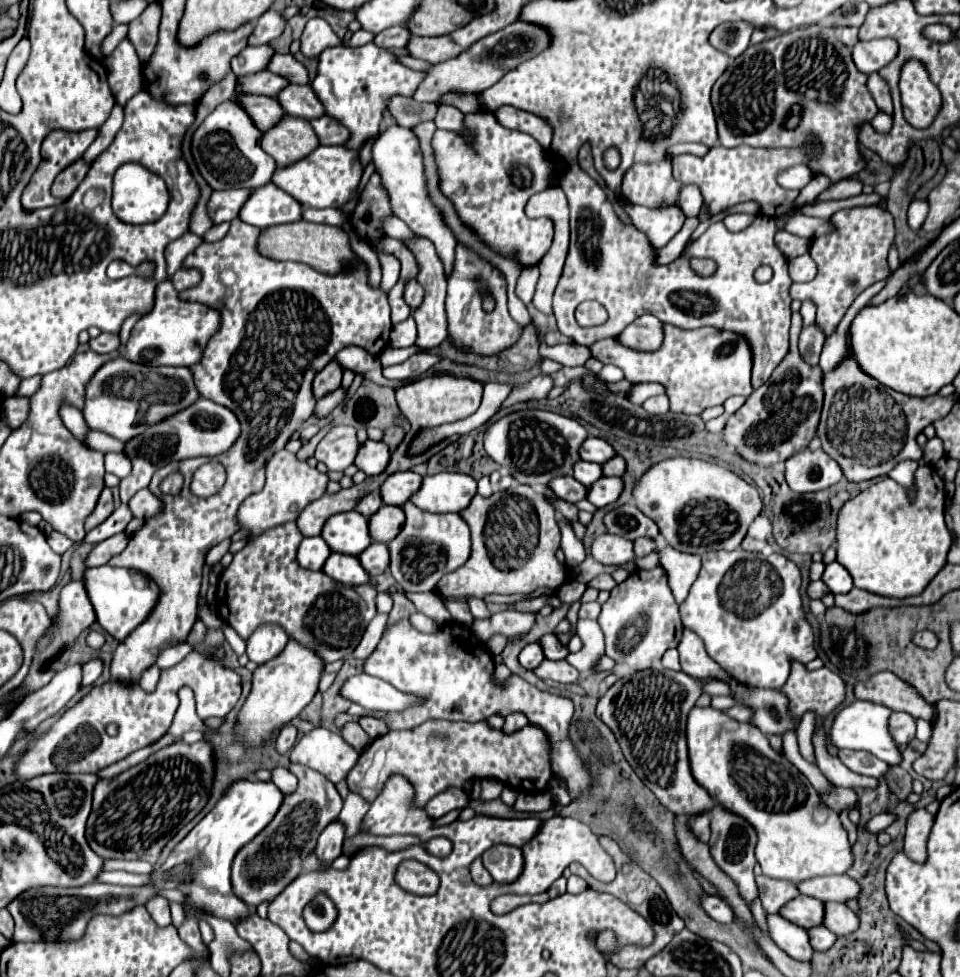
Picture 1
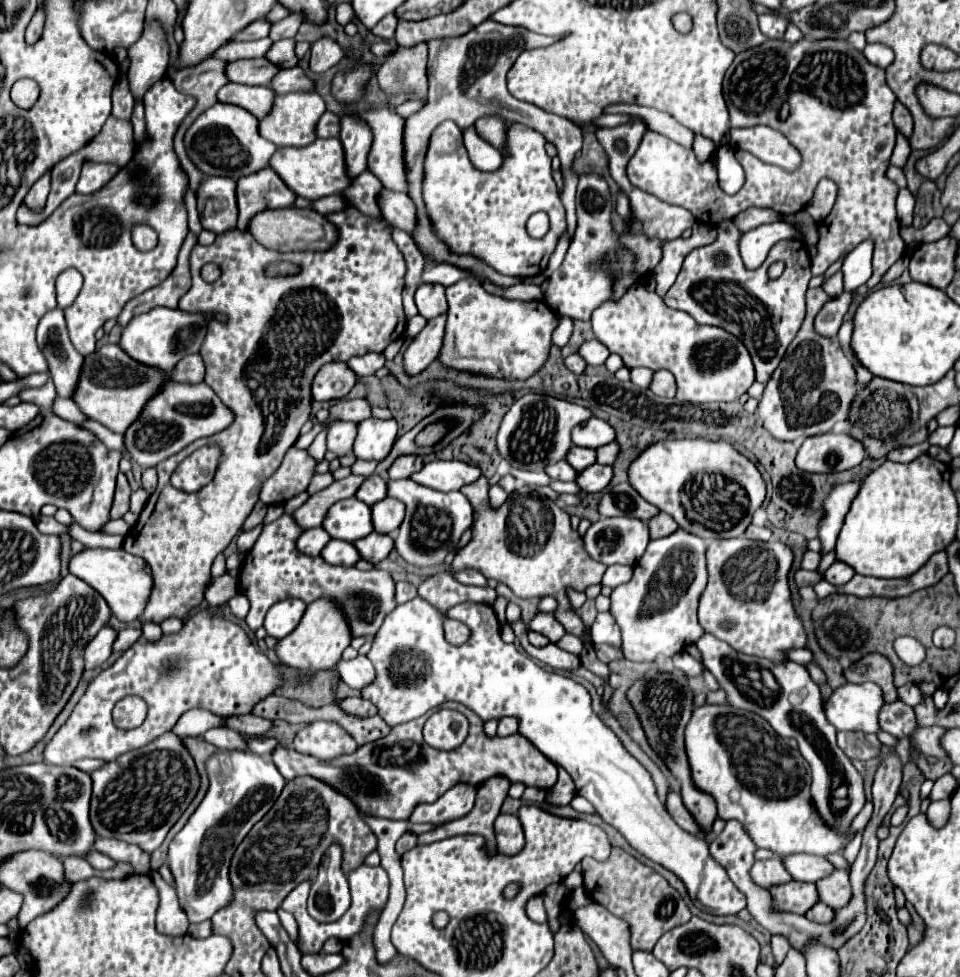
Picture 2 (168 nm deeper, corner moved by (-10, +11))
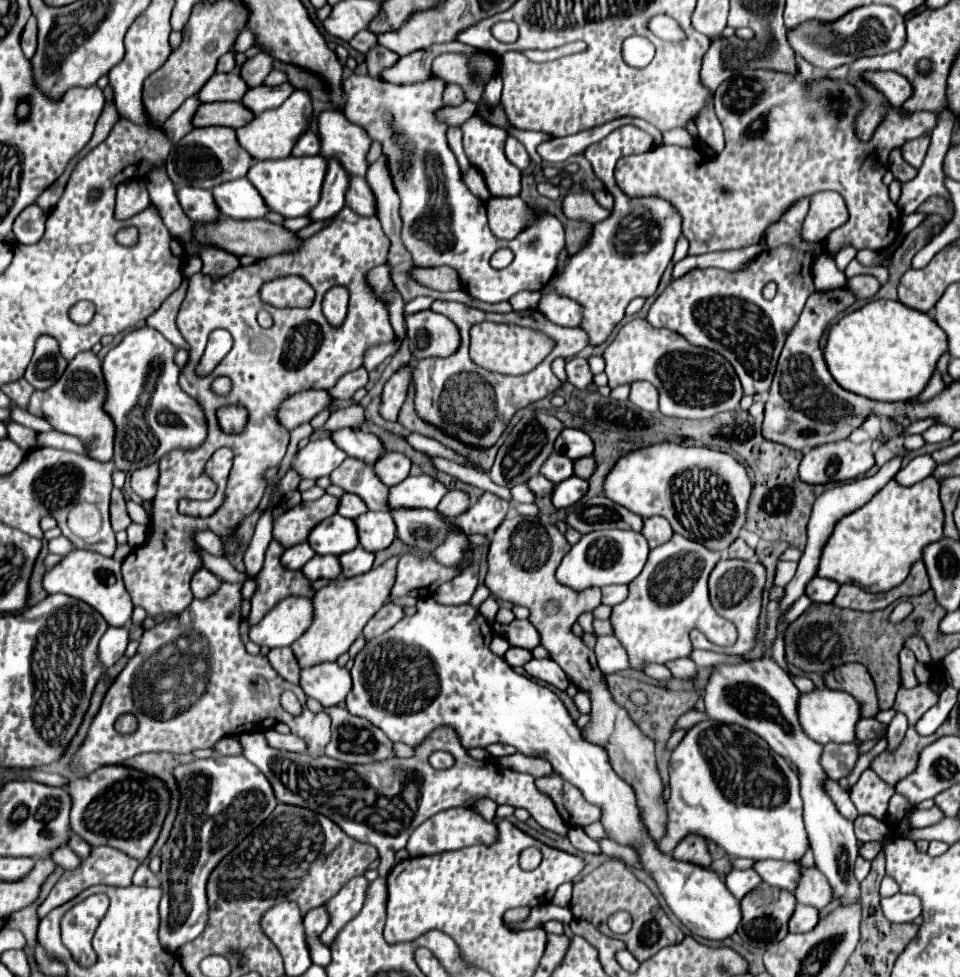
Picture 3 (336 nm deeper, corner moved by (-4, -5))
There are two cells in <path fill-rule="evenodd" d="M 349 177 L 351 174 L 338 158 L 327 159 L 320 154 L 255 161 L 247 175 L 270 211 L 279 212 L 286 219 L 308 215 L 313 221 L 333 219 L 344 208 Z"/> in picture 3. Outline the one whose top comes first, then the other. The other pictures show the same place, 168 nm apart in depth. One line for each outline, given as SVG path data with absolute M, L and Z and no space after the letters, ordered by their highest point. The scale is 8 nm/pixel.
M320 154L297 157L294 155L279 160L255 161L247 178L260 192L270 211L279 212L288 218L310 214L320 203L326 177L328 159Z
M338 158L328 159L320 203L307 214L313 221L333 219L344 208L351 174Z

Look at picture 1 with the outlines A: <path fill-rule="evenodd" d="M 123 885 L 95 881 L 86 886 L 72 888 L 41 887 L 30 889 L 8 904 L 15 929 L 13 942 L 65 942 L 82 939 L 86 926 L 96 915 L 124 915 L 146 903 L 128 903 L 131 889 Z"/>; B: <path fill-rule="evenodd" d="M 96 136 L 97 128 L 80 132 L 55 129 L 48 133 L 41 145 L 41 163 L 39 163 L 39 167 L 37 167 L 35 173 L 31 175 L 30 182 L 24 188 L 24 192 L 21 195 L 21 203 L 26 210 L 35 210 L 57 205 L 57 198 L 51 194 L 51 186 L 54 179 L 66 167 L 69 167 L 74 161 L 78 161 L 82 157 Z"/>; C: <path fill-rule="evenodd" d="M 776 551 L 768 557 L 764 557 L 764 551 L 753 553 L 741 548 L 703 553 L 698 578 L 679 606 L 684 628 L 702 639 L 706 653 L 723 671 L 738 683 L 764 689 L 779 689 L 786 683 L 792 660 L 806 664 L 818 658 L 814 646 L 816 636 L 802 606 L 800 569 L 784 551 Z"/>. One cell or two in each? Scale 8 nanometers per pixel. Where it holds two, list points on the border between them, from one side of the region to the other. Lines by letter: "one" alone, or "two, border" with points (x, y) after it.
A: one
B: one
C: one

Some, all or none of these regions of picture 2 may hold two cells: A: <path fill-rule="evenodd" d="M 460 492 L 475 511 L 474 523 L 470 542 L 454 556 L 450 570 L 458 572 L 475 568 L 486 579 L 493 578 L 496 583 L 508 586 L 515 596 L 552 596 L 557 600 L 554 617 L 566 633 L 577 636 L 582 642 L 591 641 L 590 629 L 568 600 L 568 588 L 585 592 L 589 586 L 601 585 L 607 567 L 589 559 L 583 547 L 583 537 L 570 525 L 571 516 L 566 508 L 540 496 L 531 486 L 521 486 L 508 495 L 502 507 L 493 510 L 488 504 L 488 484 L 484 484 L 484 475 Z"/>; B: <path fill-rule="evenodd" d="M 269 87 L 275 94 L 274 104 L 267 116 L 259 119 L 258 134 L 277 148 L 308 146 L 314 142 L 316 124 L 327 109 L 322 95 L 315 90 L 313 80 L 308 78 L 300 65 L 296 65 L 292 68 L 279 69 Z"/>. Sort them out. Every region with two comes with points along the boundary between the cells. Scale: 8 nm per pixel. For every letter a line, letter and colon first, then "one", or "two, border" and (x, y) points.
A: one
B: two, border (314, 89), (297, 89), (275, 95)

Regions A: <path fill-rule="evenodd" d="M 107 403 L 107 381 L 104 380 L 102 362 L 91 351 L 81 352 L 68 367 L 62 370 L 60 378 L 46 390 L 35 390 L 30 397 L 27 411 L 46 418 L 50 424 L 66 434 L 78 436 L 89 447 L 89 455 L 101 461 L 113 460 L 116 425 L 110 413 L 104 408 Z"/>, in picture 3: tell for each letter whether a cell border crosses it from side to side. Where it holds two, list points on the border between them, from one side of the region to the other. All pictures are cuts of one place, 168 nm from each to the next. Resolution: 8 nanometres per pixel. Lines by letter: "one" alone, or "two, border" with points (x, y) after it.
A: one

